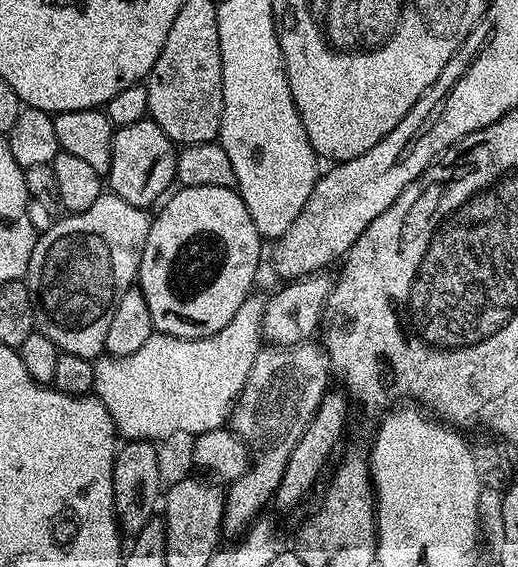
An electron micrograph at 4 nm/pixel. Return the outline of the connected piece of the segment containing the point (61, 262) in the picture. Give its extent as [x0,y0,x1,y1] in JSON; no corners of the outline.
[25,191,151,359]

